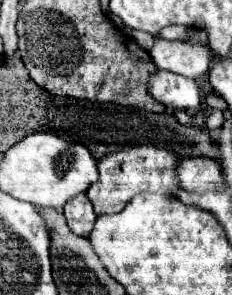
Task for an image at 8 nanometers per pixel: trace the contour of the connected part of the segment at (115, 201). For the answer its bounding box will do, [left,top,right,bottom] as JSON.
[86,147,184,215]

